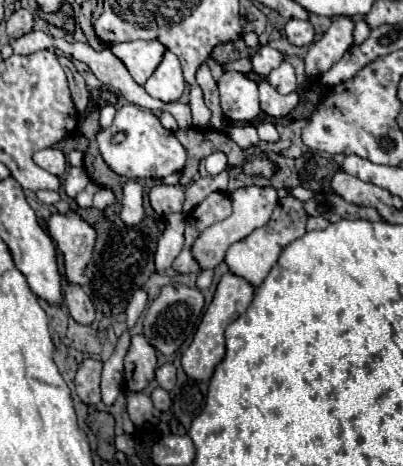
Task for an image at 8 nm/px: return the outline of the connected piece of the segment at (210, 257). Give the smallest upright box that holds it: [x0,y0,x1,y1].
[193,186,279,268]

